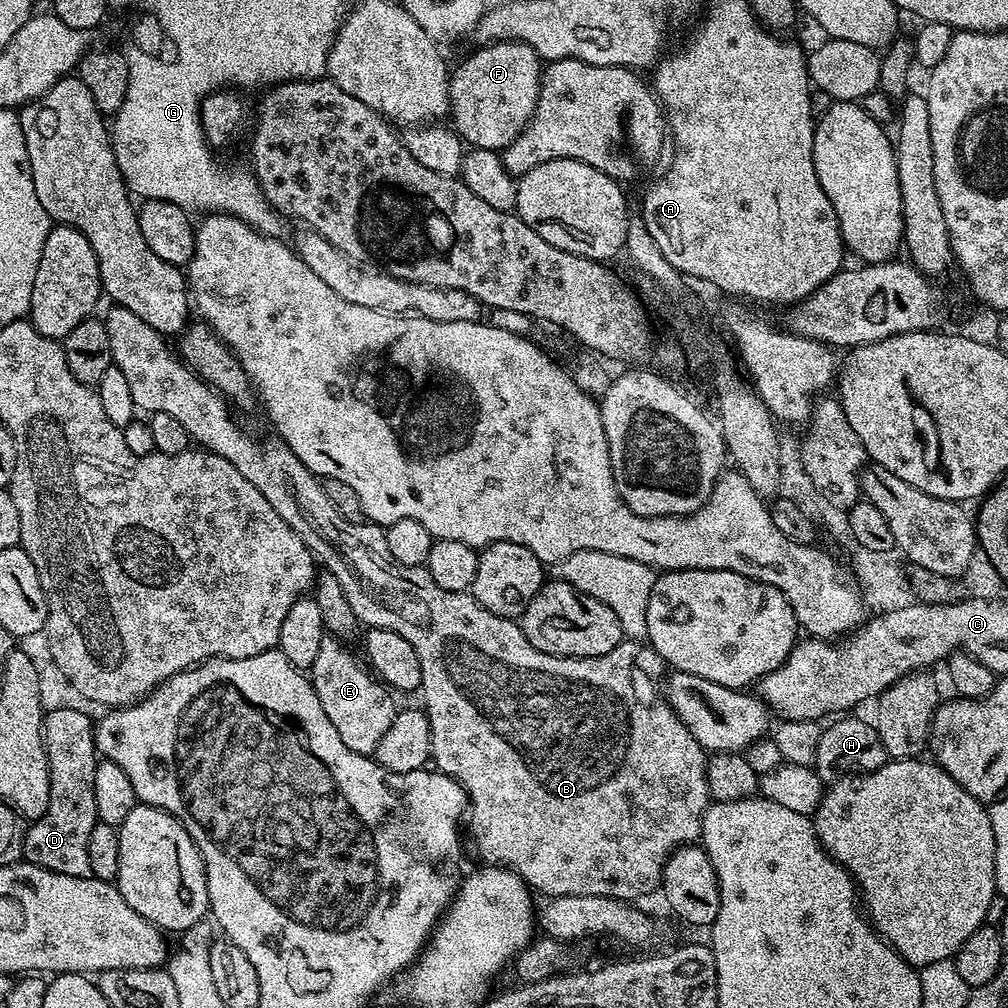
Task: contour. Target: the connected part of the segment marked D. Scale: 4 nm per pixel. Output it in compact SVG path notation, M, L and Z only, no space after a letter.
M52 708L44 713L44 749L48 755L50 802L24 834L24 860L58 874L89 878L90 857L86 846L90 830L98 823L94 806L94 770L98 763L94 720L80 708Z

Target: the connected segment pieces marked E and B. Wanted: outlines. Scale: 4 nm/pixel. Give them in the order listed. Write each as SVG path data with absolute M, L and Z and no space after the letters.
M326 638L322 646L318 646L318 658L314 658L310 669L312 689L318 694L318 702L322 702L322 710L326 710L326 718L330 718L334 730L338 730L338 738L342 738L350 750L372 756L378 742L382 742L382 734L390 730L398 704L392 701L393 693L365 667L361 657L356 657L348 648L351 647L347 643L335 638Z
M109 307L109 312L102 316L106 326L106 334L110 334L110 354L114 367L122 370L127 384L130 385L130 394L134 397L137 409L141 413L151 414L161 412L171 414L173 418L178 418L182 426L186 426L189 437L196 440L201 449L218 454L226 458L246 478L246 482L254 482L258 490L282 514L282 518L290 525L299 536L308 539L308 549L312 555L327 571L338 578L342 590L346 590L346 602L354 610L357 621L368 628L381 628L382 630L394 630L394 634L402 634L410 646L414 646L414 654L418 654L418 662L422 666L422 682L419 691L424 692L423 707L428 713L430 722L430 734L432 735L432 755L431 763L435 771L446 774L454 778L464 787L464 792L468 795L470 805L470 816L472 812L472 824L476 827L476 844L484 851L484 856L491 865L501 868L508 868L514 874L522 877L525 884L533 893L541 892L544 898L554 896L605 896L615 900L626 900L629 902L640 902L643 896L648 896L652 891L661 887L664 878L664 867L670 858L670 854L677 848L685 844L696 844L700 840L702 830L702 818L707 810L710 797L708 795L708 779L706 770L708 769L708 756L702 745L686 730L684 723L676 717L672 707L668 705L667 699L662 695L662 688L656 683L661 680L666 672L666 665L660 656L647 642L641 642L636 638L625 638L620 641L610 654L601 656L555 656L546 654L534 646L526 638L526 634L520 628L516 620L507 620L505 616L495 616L486 610L468 592L451 592L442 590L430 578L427 567L403 569L399 564L390 558L390 550L386 547L384 528L379 524L365 522L349 522L347 518L342 518L338 514L338 509L334 507L334 502L326 498L321 477L315 476L311 470L301 460L296 457L294 450L290 450L287 444L275 442L276 444L259 444L252 436L247 436L242 429L236 425L236 420L232 417L233 409L229 401L221 396L212 385L200 379L175 351L168 349L169 341L165 339L161 332L154 330L138 314L130 314L130 310L125 308Z

